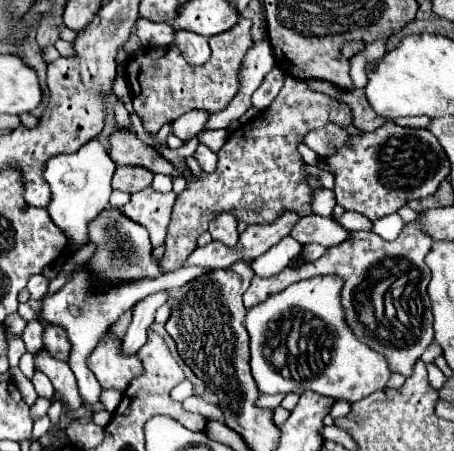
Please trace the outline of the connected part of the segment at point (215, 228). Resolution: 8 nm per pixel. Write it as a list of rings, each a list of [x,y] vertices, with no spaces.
[[[231,212],[217,214],[209,224],[209,232],[211,232],[213,240],[219,240],[227,246],[235,246],[237,240],[239,240],[237,220],[235,220],[235,216],[231,216]]]

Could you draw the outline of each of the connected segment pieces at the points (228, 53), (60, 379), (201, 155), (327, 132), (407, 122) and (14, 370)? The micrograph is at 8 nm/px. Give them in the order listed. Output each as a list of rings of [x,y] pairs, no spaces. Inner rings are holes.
[[[239,18],[235,28],[210,37],[211,56],[209,62],[201,66],[191,66],[175,44],[145,48],[129,58],[125,72],[133,90],[133,108],[151,134],[155,134],[165,122],[175,122],[185,112],[205,110],[215,114],[227,108],[239,90],[239,68],[253,44],[251,24],[251,18]]]
[[[41,350],[35,356],[35,364],[41,372],[45,372],[53,384],[53,388],[63,396],[63,400],[67,400],[67,404],[71,408],[79,408],[83,406],[83,400],[79,396],[79,390],[75,388],[75,376],[71,372],[71,368],[67,366],[67,362],[53,358],[47,350]]]
[[[199,144],[193,158],[199,162],[203,172],[215,172],[217,168],[217,154],[213,154],[205,144]]]
[[[327,124],[319,132],[309,132],[303,142],[311,150],[315,150],[321,158],[327,158],[327,156],[333,156],[347,140],[349,140],[349,134],[343,128],[335,124]]]
[[[413,116],[413,118],[397,118],[395,124],[399,126],[413,126],[413,128],[427,128],[431,124],[429,116]]]
[[[18,366],[11,367],[9,371],[12,380],[15,382],[15,384],[20,390],[22,399],[31,407],[38,397],[33,384],[31,384],[31,380],[27,379],[24,376],[24,374],[21,372]]]

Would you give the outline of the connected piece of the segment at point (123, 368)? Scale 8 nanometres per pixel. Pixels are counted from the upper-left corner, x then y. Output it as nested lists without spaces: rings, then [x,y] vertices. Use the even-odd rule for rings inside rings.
[[[107,332],[103,342],[99,342],[95,352],[91,352],[89,368],[101,386],[123,390],[127,384],[131,384],[131,376],[139,376],[139,360],[135,360],[135,356],[119,356],[119,344],[121,340]]]

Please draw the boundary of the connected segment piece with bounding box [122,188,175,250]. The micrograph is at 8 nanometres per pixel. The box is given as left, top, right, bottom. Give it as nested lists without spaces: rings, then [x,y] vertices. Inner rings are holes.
[[[145,188],[137,194],[131,194],[131,200],[127,206],[123,206],[122,212],[133,222],[147,228],[151,236],[153,250],[165,242],[167,224],[171,220],[171,208],[175,204],[175,192],[155,192],[153,188]]]

